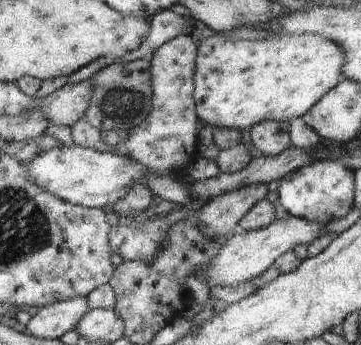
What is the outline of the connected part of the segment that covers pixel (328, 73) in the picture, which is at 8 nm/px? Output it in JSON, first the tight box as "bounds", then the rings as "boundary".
{"bounds":[193,33,344,132],"boundary":[[[301,33],[280,37],[266,36],[263,39],[232,39],[228,35],[208,35],[197,41],[194,61],[193,92],[194,109],[198,124],[207,123],[211,129],[234,129],[249,132],[260,121],[288,122],[302,117],[327,91],[344,80],[342,75],[342,51],[330,39],[320,35]]]}

